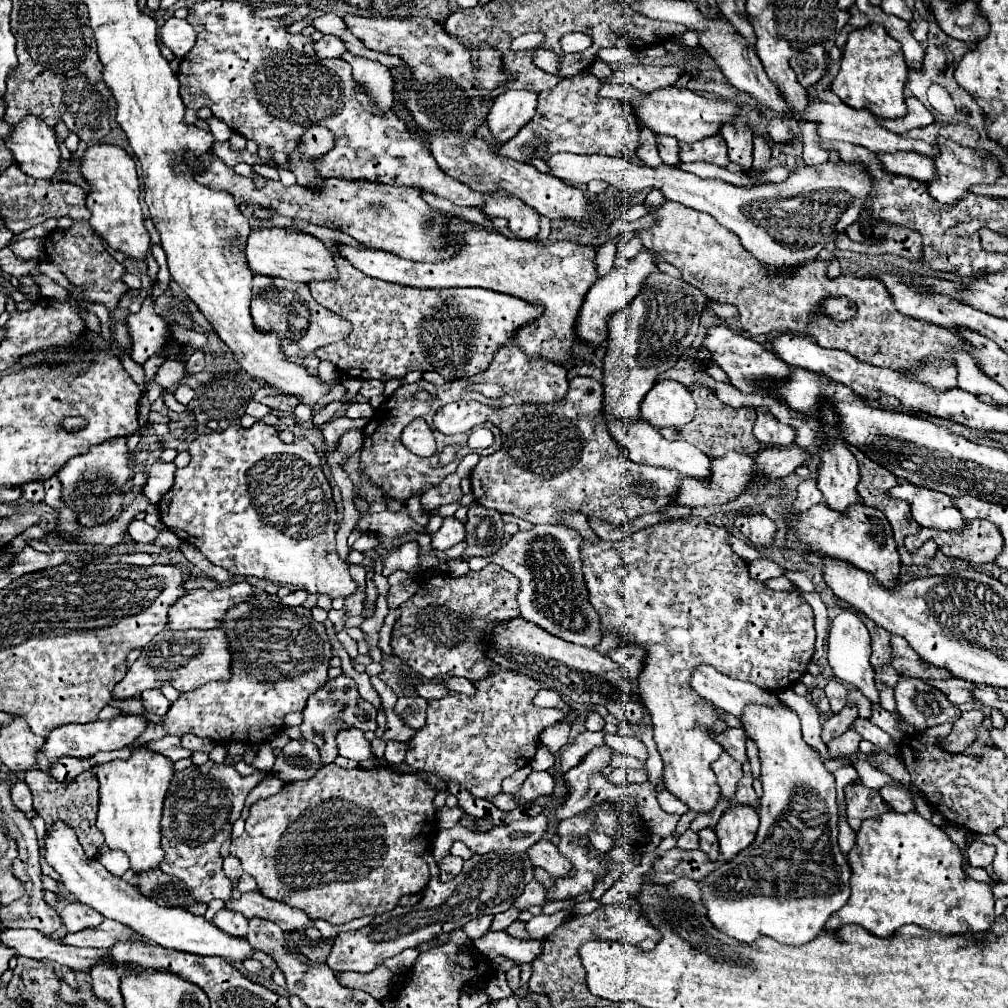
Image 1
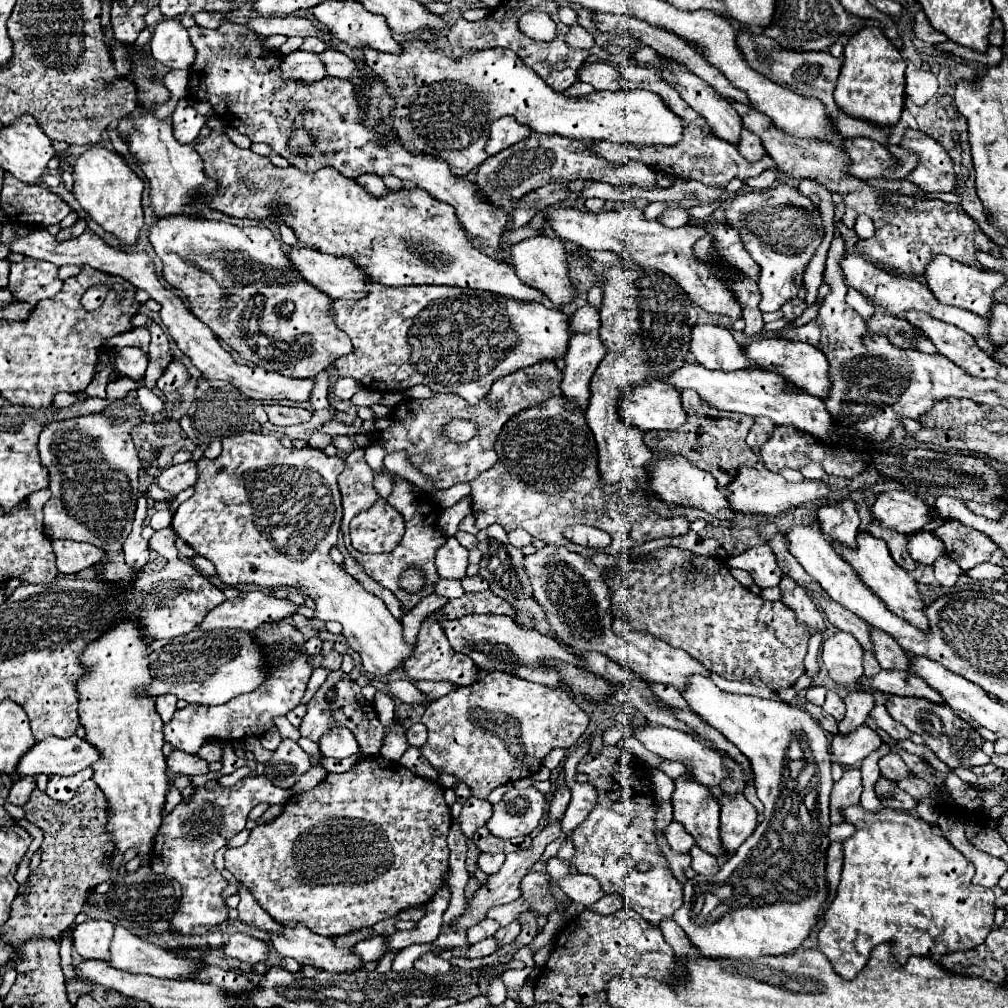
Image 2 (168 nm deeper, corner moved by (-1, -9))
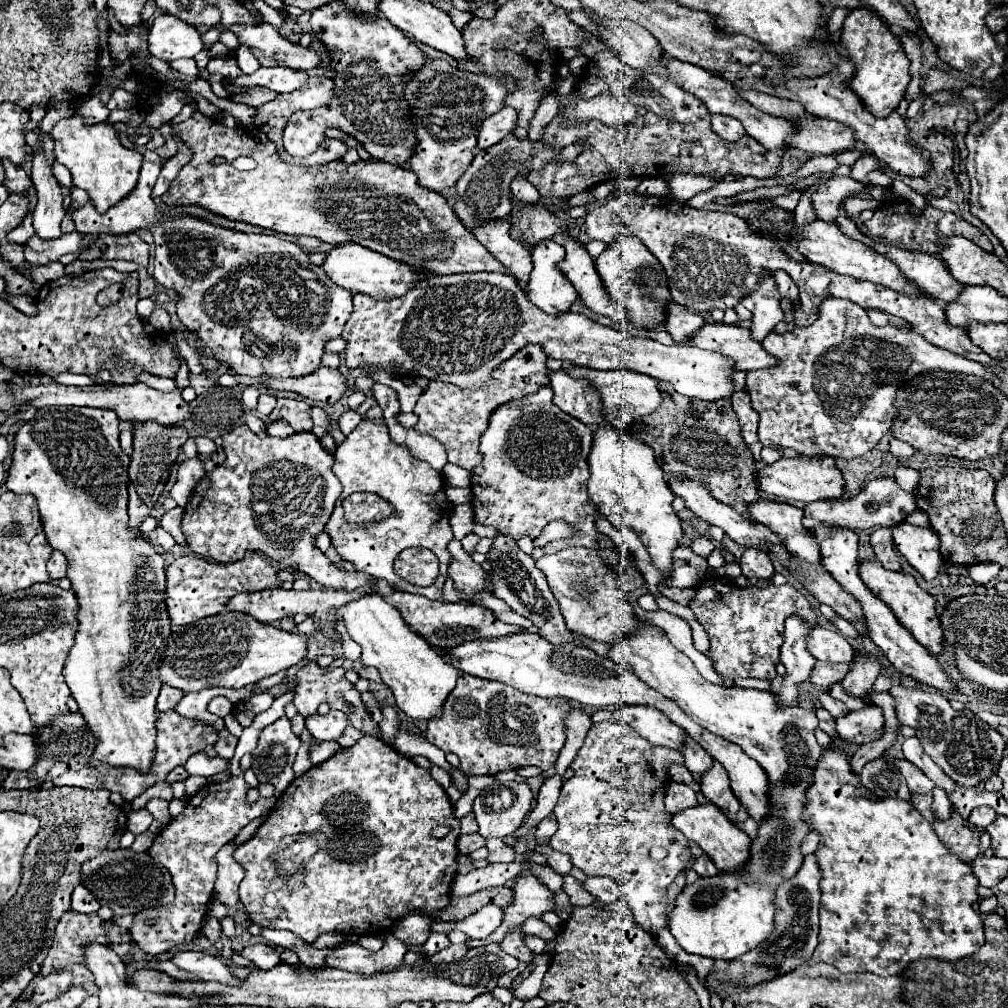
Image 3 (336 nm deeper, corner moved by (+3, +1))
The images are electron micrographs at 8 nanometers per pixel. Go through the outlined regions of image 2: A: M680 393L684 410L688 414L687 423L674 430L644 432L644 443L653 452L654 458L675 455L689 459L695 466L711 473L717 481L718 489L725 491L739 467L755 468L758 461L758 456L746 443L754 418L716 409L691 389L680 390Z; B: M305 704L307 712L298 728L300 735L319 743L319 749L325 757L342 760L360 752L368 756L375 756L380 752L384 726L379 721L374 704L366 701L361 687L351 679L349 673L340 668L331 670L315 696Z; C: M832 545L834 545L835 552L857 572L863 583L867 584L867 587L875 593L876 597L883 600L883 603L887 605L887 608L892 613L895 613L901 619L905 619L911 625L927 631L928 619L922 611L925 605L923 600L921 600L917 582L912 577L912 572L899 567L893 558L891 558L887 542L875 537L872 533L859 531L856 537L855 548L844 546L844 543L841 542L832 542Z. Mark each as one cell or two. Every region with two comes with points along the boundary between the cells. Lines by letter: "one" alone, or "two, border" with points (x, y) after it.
A: one
B: two, border (318, 742), (329, 730), (337, 726), (345, 726), (356, 739), (360, 751)
C: one

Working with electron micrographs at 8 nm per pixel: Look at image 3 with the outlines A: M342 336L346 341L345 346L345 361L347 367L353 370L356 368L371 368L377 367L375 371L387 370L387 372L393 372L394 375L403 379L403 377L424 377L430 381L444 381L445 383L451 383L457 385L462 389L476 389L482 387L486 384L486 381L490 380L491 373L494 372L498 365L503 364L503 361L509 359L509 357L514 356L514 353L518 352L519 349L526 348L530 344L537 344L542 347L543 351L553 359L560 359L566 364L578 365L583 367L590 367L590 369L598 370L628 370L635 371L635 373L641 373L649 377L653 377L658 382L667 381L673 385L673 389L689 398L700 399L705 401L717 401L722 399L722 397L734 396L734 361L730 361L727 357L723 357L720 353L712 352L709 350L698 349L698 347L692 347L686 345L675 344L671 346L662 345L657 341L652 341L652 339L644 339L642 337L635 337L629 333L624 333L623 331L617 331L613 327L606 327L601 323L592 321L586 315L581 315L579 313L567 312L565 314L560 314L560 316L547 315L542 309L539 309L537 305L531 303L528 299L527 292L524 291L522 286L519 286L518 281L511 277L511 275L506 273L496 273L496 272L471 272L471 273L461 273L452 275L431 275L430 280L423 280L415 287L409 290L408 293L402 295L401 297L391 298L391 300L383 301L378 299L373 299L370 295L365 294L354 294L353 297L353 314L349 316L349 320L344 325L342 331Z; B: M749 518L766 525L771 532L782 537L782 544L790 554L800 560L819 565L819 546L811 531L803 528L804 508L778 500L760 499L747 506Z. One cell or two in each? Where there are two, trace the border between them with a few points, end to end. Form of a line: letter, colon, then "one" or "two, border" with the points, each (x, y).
A: one
B: one

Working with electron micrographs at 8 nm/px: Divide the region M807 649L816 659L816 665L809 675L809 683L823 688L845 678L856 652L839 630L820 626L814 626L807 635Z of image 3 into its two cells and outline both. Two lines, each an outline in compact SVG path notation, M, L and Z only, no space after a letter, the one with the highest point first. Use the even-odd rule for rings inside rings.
M814 626L807 635L807 649L816 661L831 664L850 664L855 657L855 649L839 630Z
M816 661L816 665L813 666L813 670L809 675L809 683L813 685L828 688L833 683L841 681L847 675L850 669L850 664L831 664L821 661Z

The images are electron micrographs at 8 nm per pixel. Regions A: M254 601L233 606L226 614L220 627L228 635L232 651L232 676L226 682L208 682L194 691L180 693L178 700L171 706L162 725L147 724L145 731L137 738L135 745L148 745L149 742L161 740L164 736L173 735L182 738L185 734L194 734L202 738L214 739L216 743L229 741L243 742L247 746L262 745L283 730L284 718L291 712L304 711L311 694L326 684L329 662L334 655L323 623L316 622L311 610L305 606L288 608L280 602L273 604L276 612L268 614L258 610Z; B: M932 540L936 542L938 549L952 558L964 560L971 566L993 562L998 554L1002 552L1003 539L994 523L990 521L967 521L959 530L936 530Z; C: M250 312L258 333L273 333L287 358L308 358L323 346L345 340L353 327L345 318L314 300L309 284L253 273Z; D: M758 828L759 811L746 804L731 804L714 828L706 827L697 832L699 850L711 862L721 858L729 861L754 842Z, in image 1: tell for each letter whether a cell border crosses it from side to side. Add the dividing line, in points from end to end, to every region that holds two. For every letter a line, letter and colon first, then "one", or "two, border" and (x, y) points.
A: one
B: one
C: one
D: two, border (713, 828), (717, 843), (722, 857)

